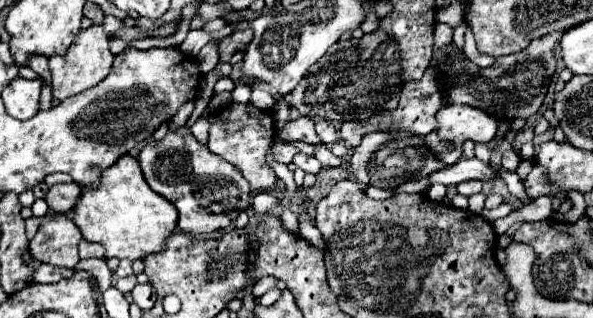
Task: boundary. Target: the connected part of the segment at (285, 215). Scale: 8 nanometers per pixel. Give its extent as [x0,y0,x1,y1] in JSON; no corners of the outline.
[281,206,299,235]

